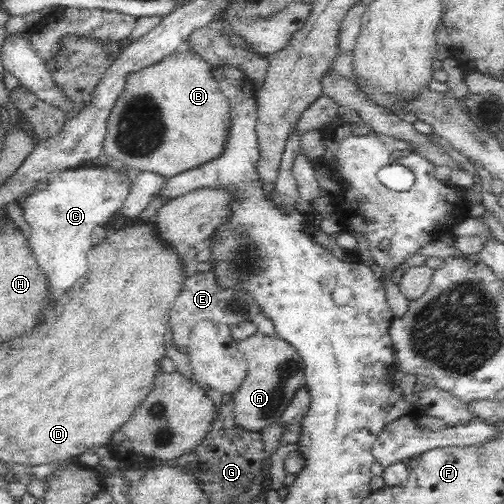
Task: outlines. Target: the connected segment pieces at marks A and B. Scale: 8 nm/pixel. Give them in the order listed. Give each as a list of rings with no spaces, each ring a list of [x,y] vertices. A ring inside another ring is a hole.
[[[259,330],[237,343],[237,347],[244,355],[248,370],[240,388],[233,394],[234,418],[236,424],[246,430],[260,431],[280,420],[296,391],[303,386],[304,361],[291,344],[278,336],[266,336]]]
[[[181,47],[148,68],[130,72],[107,121],[103,146],[106,157],[137,172],[156,172],[167,179],[215,160],[226,145],[231,117],[228,99],[211,68],[200,55],[190,54],[188,49]]]

